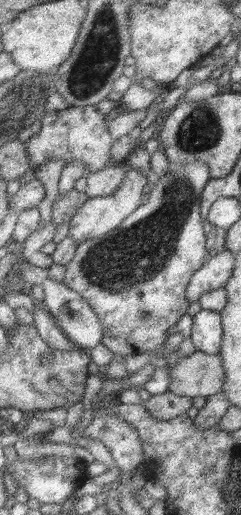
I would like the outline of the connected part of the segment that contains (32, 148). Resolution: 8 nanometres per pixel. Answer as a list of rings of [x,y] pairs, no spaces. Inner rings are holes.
[[[94,105],[67,107],[60,111],[44,111],[40,121],[39,131],[26,141],[26,156],[32,162],[33,168],[52,158],[63,158],[64,164],[74,160],[82,162],[87,173],[97,172],[108,164],[112,142],[108,120],[104,114],[95,109]]]

